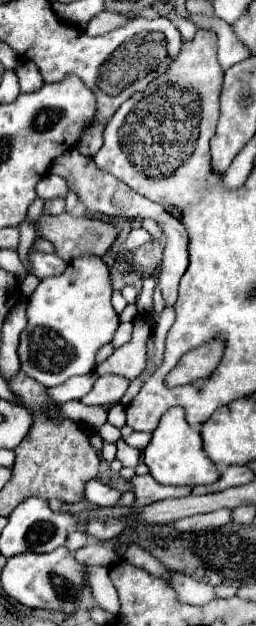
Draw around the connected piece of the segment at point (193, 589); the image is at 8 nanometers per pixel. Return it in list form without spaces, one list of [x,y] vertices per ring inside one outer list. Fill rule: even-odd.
[[[175,573],[171,587],[177,591],[179,599],[189,605],[205,605],[215,599],[214,588],[207,583],[197,583],[191,577]]]

